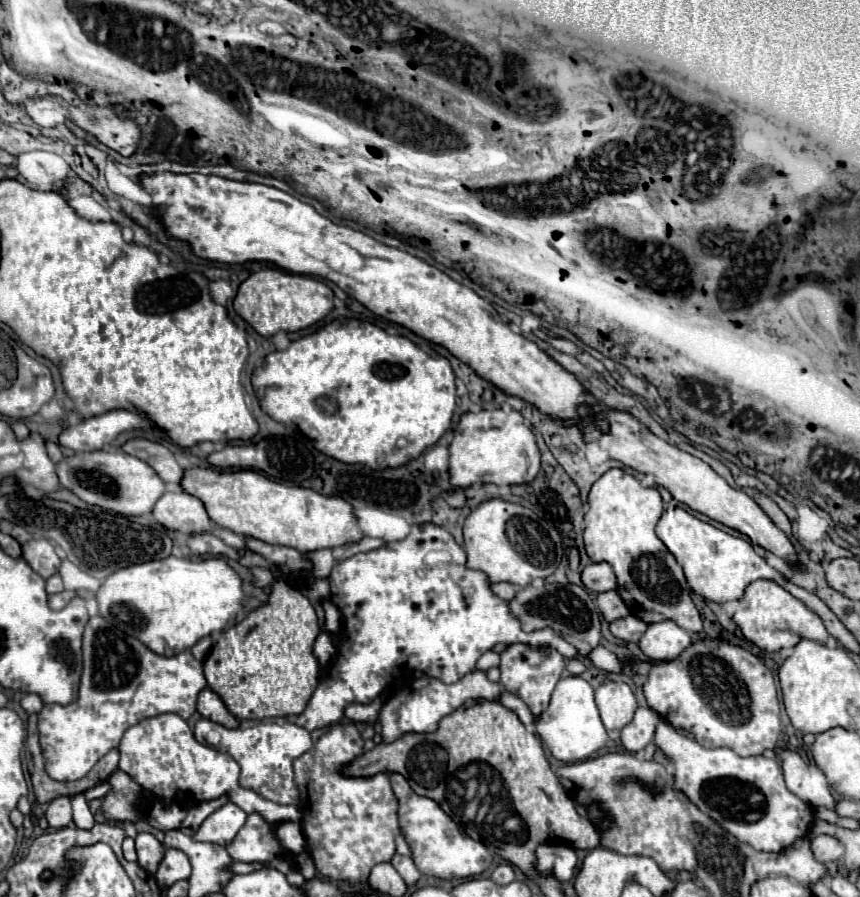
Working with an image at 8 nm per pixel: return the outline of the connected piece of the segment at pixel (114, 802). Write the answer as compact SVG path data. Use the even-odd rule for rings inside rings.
M117 769L107 783L111 785L111 791L101 799L101 813L109 821L139 821L145 817L151 809L151 805L157 801L153 793L143 789L133 781L131 775Z

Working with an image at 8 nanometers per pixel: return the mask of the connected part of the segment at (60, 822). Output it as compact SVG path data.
M69 797L53 799L49 803L49 809L47 809L45 817L49 821L49 827L53 827L53 829L61 829L61 827L71 825L73 817L71 817L71 801L69 801Z

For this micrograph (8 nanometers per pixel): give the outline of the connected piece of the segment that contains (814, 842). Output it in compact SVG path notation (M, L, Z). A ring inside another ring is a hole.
M819 835L815 839L811 839L811 851L815 855L817 861L827 861L827 855L841 855L843 847L837 839L829 837L829 835Z

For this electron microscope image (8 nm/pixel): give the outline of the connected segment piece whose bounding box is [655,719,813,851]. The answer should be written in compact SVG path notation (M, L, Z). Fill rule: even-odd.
M659 721L655 743L675 765L675 787L685 793L705 815L715 819L729 835L737 837L741 843L749 843L757 851L783 851L795 839L805 837L811 829L813 811L811 807L793 795L783 781L783 771L777 759L759 757L739 757L731 749L705 749L693 737L683 731L673 729L667 721Z

